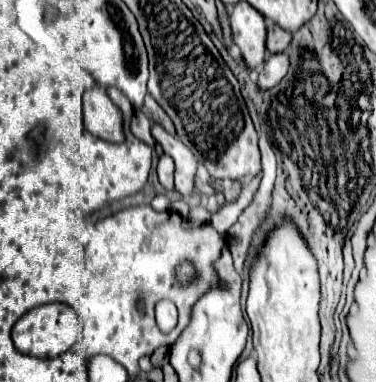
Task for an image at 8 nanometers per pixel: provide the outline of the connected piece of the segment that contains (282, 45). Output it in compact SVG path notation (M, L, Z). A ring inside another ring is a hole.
M268 24L268 38L266 38L266 50L270 54L276 54L276 52L284 52L288 48L292 40L292 34L290 32L284 32L282 28L276 28L276 24Z

